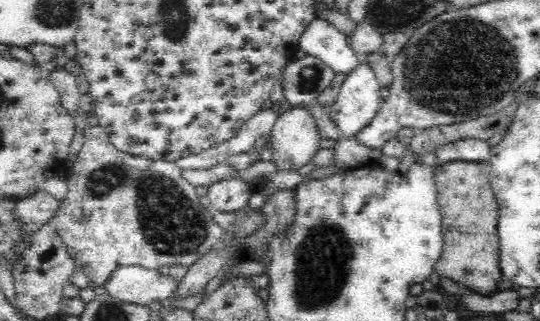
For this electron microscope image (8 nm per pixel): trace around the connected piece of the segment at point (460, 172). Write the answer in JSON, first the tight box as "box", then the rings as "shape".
{"box":[434,161,503,296],"shape":[[[454,161],[436,166],[434,172],[445,234],[445,244],[434,271],[483,296],[496,293],[497,284],[503,278],[499,264],[498,206],[490,187],[490,162]]]}

